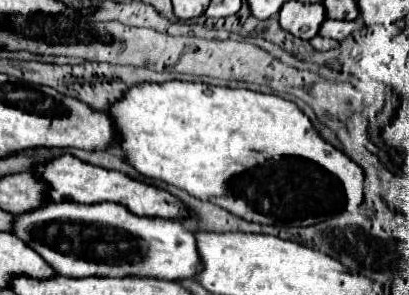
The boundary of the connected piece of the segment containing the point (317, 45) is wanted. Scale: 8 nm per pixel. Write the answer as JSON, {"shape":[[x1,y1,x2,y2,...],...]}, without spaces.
{"shape":[[316,35,316,37,310,41,310,45,312,45,314,49,318,49,318,51,328,51,328,49,336,49,340,43,334,41,334,39,326,39,326,37]]}

